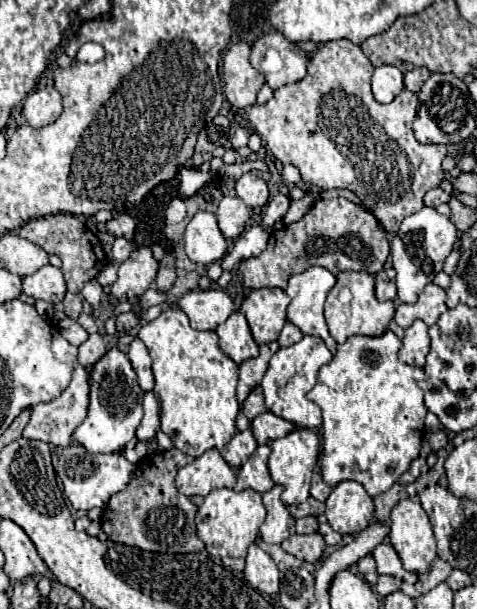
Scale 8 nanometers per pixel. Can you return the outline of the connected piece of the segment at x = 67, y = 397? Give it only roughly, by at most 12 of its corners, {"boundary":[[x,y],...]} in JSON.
{"boundary":[[77,366],[67,390],[37,404],[23,438],[69,446],[85,420],[89,376]]}

